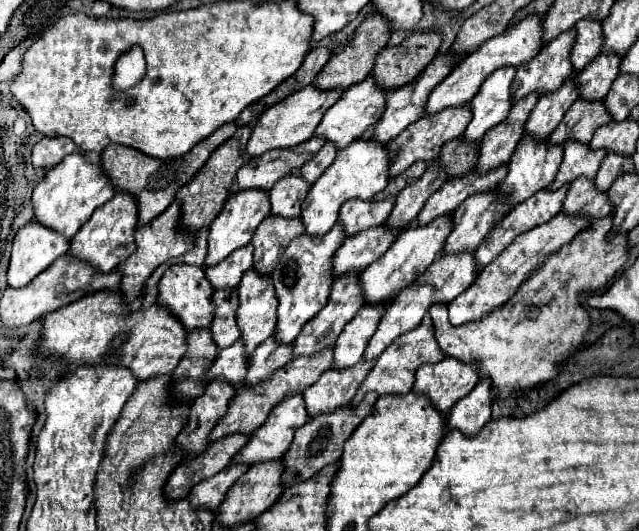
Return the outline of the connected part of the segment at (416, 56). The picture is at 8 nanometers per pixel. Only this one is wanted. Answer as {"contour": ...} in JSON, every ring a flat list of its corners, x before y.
{"contour":[[414,31,398,47,386,47,376,55,374,81,380,89,390,91,408,85,436,57,440,47,438,31]]}

